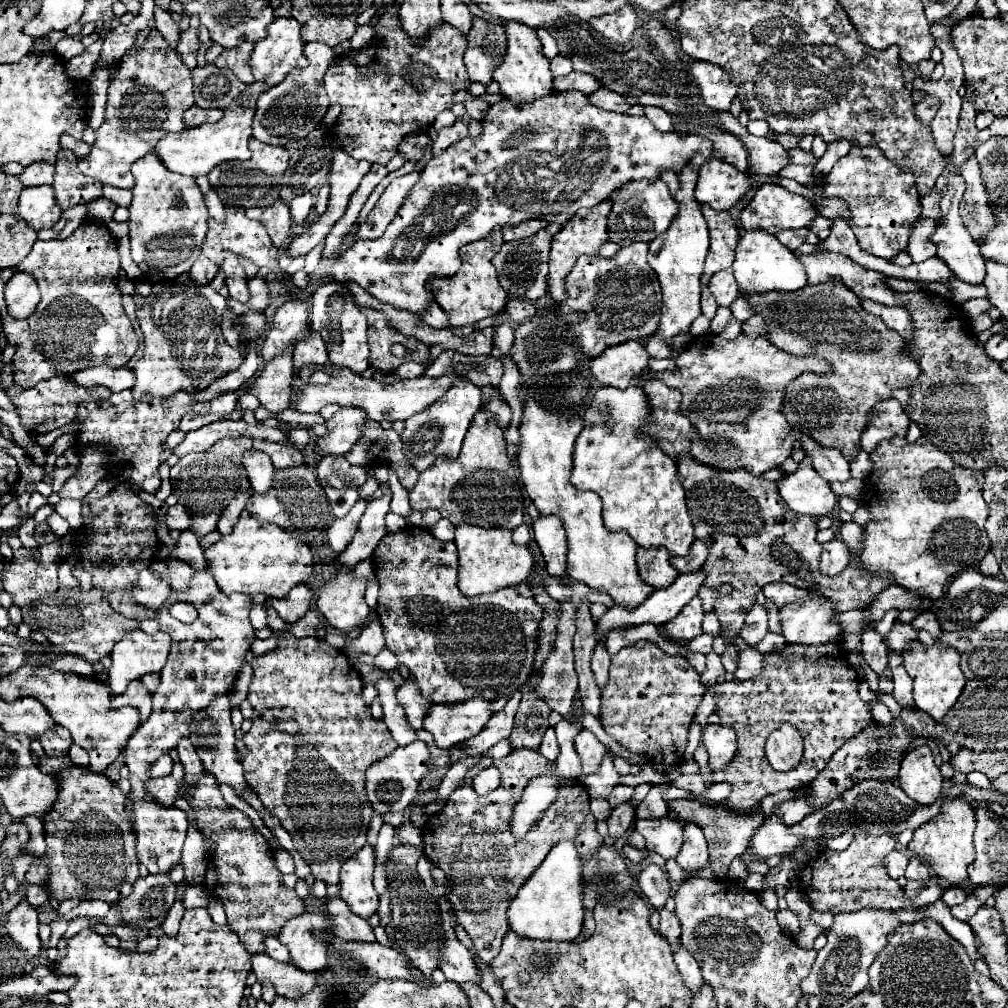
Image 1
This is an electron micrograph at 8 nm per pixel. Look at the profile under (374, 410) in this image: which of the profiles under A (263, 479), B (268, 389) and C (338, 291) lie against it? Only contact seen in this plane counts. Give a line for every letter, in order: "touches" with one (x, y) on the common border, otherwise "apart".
A: apart
B: touches (291, 383)
C: touches (351, 371)

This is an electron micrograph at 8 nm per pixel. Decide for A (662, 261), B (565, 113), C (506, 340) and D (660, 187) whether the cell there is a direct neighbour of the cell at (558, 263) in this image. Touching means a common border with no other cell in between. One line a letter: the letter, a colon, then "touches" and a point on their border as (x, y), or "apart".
A: apart
B: touches (586, 208)
C: apart
D: touches (607, 219)

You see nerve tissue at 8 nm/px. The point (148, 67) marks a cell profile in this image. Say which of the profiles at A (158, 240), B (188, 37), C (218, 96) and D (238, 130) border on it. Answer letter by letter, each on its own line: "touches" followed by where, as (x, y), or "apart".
A: touches (132, 164)
B: touches (182, 59)
C: touches (192, 85)
D: touches (166, 134)

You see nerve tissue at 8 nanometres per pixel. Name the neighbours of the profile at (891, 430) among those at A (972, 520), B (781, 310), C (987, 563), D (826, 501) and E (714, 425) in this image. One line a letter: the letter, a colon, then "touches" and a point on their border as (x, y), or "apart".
A: touches (887, 440)
B: touches (871, 419)
C: apart
D: apart
E: apart

